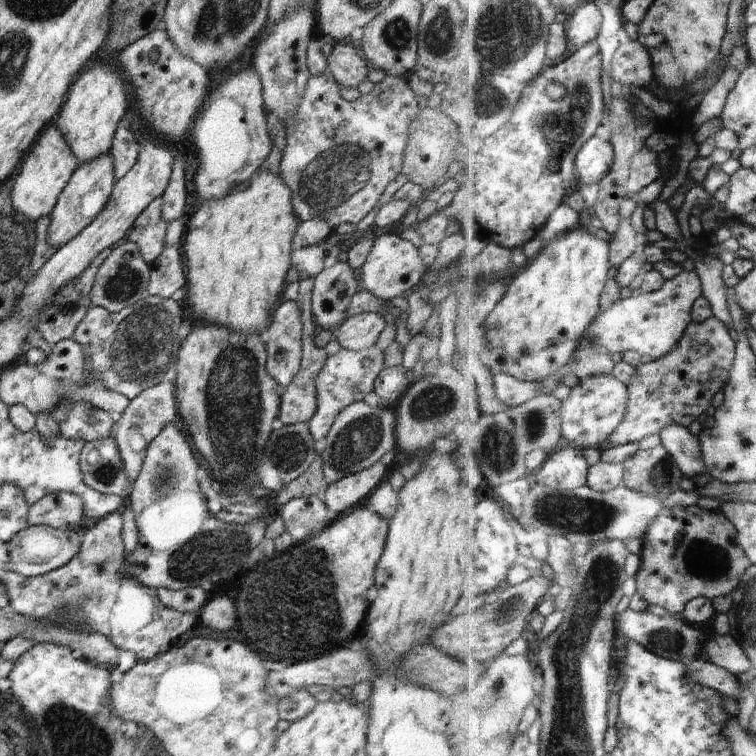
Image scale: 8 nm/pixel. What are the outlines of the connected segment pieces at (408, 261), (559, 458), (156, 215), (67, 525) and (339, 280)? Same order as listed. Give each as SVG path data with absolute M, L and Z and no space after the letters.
M380 231L376 240L374 240L366 262L363 264L360 280L362 280L362 286L366 291L371 292L383 301L392 300L396 296L402 296L410 290L417 289L426 269L427 267L420 259L418 249L412 242L400 235Z
M563 445L560 452L556 452L540 470L540 474L530 476L530 482L536 484L546 484L552 488L580 488L588 484L588 474L590 474L590 462L584 456L582 449L578 447L568 447Z
M155 198L134 221L125 236L126 241L138 245L142 258L151 265L165 248L167 222L161 206L163 198Z
M69 492L45 494L29 508L27 523L60 530L78 529L85 510L80 496Z
M338 261L331 268L325 268L314 279L311 292L311 311L315 324L325 331L334 332L345 320L345 314L351 298L358 292L358 282L354 277L354 269L346 262Z

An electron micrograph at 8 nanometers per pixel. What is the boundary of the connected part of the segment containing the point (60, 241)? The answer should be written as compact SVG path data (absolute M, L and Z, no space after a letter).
M109 152L77 167L60 193L54 210L49 214L49 245L59 249L78 236L104 210L115 181L113 158Z

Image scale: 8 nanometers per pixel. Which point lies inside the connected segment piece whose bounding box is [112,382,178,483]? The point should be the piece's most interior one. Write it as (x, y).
(147, 414)

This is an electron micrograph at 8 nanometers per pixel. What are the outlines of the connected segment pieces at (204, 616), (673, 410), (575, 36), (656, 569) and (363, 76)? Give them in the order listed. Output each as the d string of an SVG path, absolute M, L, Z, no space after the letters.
M226 594L209 595L198 614L198 624L212 628L216 632L226 632L236 628L236 606Z
M714 316L706 322L693 321L674 352L665 357L652 359L639 367L637 377L634 377L633 383L629 386L630 402L625 420L613 434L609 445L622 446L628 443L638 443L646 436L662 435L672 425L688 427L694 424L702 414L712 411L712 400L729 383L736 360L737 342L730 334L730 327L722 319Z
M592 1L583 3L570 22L570 45L578 49L596 43L602 30L602 22L604 14L600 7Z
M698 503L687 509L665 508L650 525L644 549L641 554L641 568L638 572L639 592L650 605L660 605L668 609L670 614L682 616L686 606L695 598L705 596L708 598L720 598L728 596L741 585L742 578L753 565L749 554L739 541L739 530L734 521L722 508L707 510Z
M350 41L333 42L327 66L338 86L357 88L368 80L370 65L360 53L359 46Z

